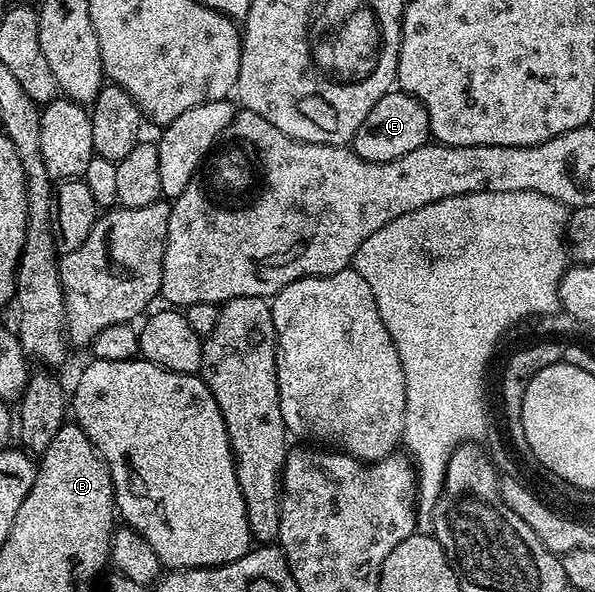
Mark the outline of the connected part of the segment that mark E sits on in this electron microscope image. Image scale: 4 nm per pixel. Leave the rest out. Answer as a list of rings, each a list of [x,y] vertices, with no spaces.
[[[393,89],[387,91],[366,113],[366,121],[358,125],[350,144],[358,157],[371,163],[385,163],[394,161],[398,157],[406,157],[406,153],[414,153],[414,149],[424,146],[429,142],[428,114],[426,109],[412,95],[405,91]]]

